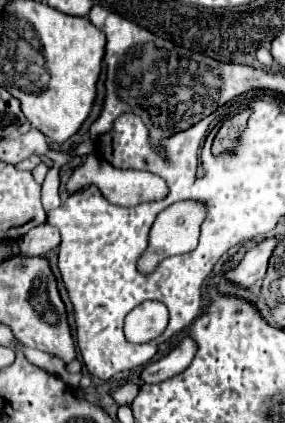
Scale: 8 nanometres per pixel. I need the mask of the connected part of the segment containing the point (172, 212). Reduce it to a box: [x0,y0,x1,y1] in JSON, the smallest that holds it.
[139,201,207,273]

